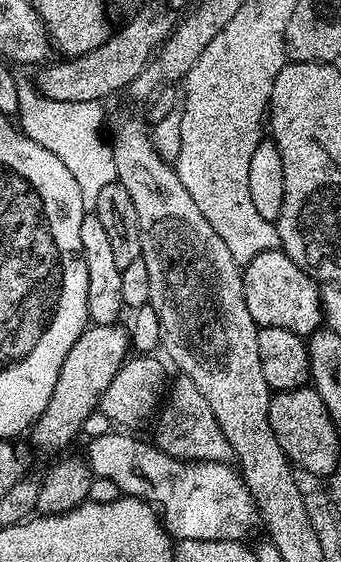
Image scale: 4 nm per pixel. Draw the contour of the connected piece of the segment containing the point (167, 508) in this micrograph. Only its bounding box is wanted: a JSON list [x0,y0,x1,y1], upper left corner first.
[84,433,260,541]

